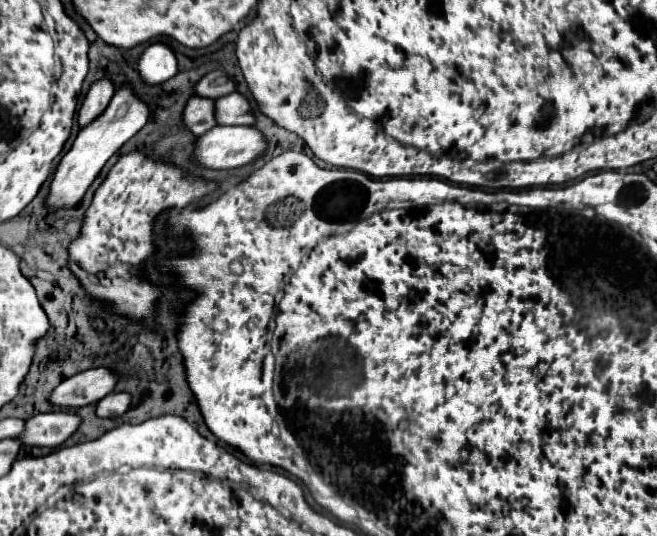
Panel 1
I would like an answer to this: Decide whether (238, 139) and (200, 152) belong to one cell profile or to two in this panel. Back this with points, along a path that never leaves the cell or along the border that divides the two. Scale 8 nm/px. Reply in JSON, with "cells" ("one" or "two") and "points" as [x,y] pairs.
{"cells":"one","points":[[222,151]]}

